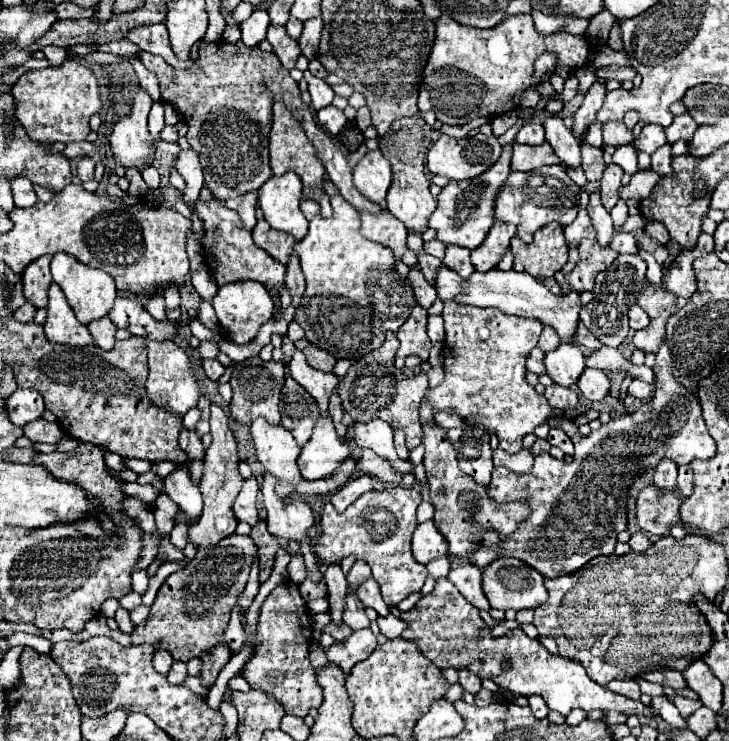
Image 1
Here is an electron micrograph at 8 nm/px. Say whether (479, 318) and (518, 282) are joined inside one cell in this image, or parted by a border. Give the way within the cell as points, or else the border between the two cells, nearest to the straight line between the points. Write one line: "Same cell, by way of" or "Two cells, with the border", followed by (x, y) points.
Two cells, with the border (443, 302), (452, 300), (464, 305), (496, 308), (508, 315), (539, 319), (543, 326)

